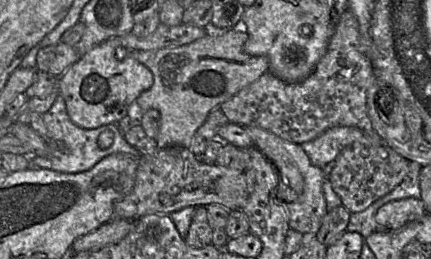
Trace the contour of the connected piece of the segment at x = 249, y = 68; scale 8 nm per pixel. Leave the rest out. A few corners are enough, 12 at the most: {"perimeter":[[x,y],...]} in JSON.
{"perimeter":[[242,25],[132,55],[158,148],[189,148],[209,113],[269,71]]}

